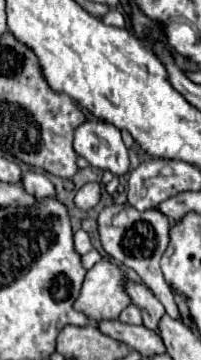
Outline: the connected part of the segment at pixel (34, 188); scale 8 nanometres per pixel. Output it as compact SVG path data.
M27 171L27 173L23 173L21 185L23 185L23 189L25 189L29 195L33 195L35 199L43 199L43 197L53 197L53 195L55 195L53 183L51 183L45 175L41 175L41 173L37 173L37 171Z

